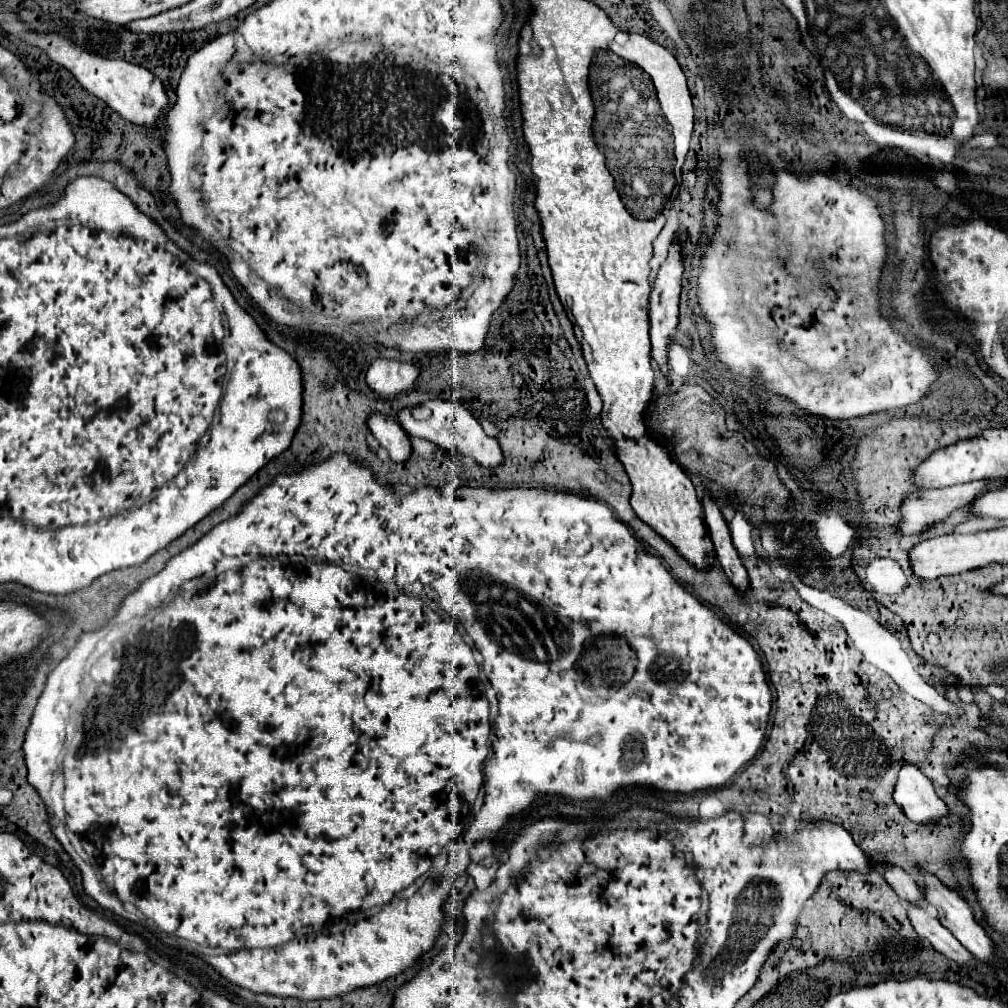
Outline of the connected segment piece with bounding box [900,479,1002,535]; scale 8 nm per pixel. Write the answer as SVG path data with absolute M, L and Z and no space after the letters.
M1000 479L992 481L990 485L986 485L986 481L972 481L966 485L952 485L948 489L926 489L914 493L902 505L900 531L906 535L920 533L932 523L942 521L950 511L968 505L974 497L978 497L978 493L986 493L1000 483Z

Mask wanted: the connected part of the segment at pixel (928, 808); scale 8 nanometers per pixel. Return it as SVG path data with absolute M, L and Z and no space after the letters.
M914 765L902 767L894 787L894 801L914 823L934 823L948 817L948 805L936 795L932 781Z

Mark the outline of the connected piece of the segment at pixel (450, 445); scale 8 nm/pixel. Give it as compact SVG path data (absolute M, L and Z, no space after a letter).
M430 399L430 401L422 403L422 411L414 411L412 407L400 409L396 413L396 419L410 437L424 437L446 451L456 449L460 455L472 457L474 461L478 461L484 467L496 467L502 463L502 453L500 453L498 441L494 437L490 437L482 429L482 425L474 419L474 415L460 403L452 403L446 399Z

